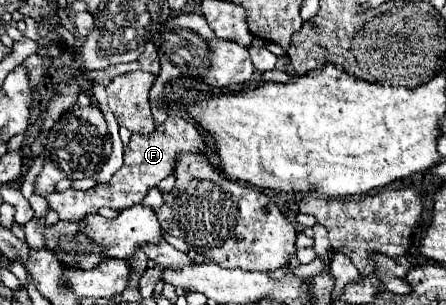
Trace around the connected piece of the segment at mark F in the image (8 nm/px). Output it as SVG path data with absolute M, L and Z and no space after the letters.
M169 115L167 121L159 123L151 135L143 135L143 133L133 133L131 141L127 145L125 151L125 161L123 167L113 175L113 179L105 185L97 185L89 191L73 191L67 189L63 193L51 193L47 195L49 207L55 209L59 213L59 217L65 221L81 221L85 215L89 213L97 213L101 207L109 207L109 209L127 209L133 207L137 203L143 203L143 199L147 197L149 189L155 189L159 185L159 181L163 181L165 177L173 175L175 171L175 159L183 153L193 153L193 155L205 155L207 145L205 145L205 137L197 131L197 127L179 117L179 115Z

